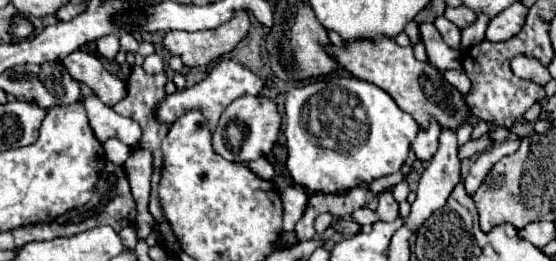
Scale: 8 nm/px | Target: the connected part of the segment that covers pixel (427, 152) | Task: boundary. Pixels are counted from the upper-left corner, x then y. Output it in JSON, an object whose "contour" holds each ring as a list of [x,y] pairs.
{"contour":[[[435,121],[429,125],[429,129],[421,129],[417,133],[417,139],[411,145],[417,159],[431,161],[431,157],[435,155],[437,147],[439,147],[439,133],[441,133],[441,127]]]}

